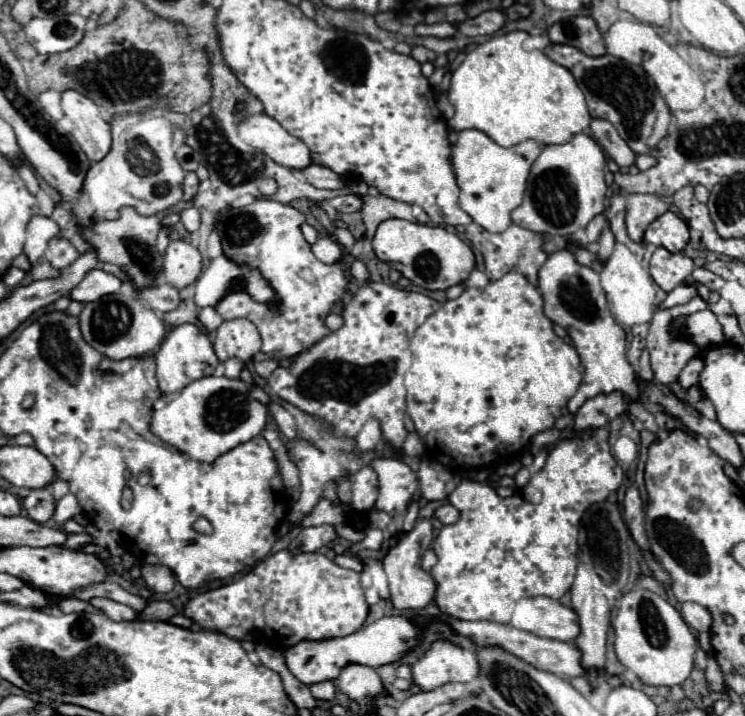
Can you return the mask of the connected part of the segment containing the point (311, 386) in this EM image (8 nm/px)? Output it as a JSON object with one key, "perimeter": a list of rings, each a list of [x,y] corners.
{"perimeter":[[[367,282],[345,306],[343,326],[327,334],[307,352],[295,356],[291,366],[279,366],[267,380],[269,388],[305,414],[331,424],[333,434],[339,438],[355,438],[361,426],[369,418],[375,418],[381,424],[383,440],[395,450],[401,450],[409,434],[403,422],[403,376],[413,360],[409,340],[415,328],[437,308],[439,302],[425,294],[399,290],[383,282]]]}

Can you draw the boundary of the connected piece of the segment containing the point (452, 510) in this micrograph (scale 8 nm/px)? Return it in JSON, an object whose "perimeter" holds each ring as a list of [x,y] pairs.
{"perimeter":[[[443,504],[435,510],[435,518],[439,518],[443,524],[455,524],[459,520],[459,516],[461,516],[461,512],[451,504]]]}

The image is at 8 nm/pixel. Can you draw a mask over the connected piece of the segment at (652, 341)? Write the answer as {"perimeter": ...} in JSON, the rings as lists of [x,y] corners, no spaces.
{"perimeter":[[[699,296],[693,298],[690,302],[684,305],[675,306],[675,308],[669,308],[669,310],[657,310],[653,320],[651,320],[651,330],[649,330],[649,336],[647,336],[647,350],[649,350],[649,364],[655,372],[655,380],[669,386],[677,380],[679,372],[685,368],[685,364],[695,358],[699,354],[699,348],[691,342],[691,338],[683,332],[683,330],[673,330],[671,324],[673,320],[677,320],[679,316],[691,316],[699,310],[711,310],[711,312],[717,312],[717,304],[707,304],[703,302]]]}

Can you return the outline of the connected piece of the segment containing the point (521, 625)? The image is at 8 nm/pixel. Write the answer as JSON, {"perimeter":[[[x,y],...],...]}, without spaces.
{"perimeter":[[[547,596],[519,600],[509,624],[517,630],[561,642],[573,642],[579,634],[577,614]]]}

